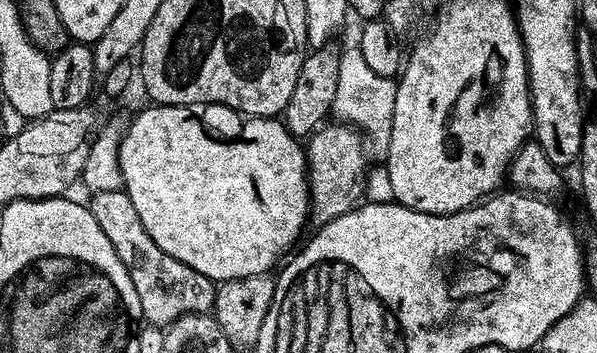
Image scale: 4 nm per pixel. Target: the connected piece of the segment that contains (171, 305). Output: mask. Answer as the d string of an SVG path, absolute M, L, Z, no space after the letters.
M124 189L98 192L92 194L90 200L90 209L94 220L98 220L98 228L102 228L102 232L106 232L106 240L114 244L118 260L122 260L134 284L134 292L138 292L145 323L167 328L182 316L207 314L215 307L217 283L202 276L202 272L194 272L194 268L182 264L182 260L174 260L174 256L162 252L162 248L154 244L142 220L138 220L138 212Z

